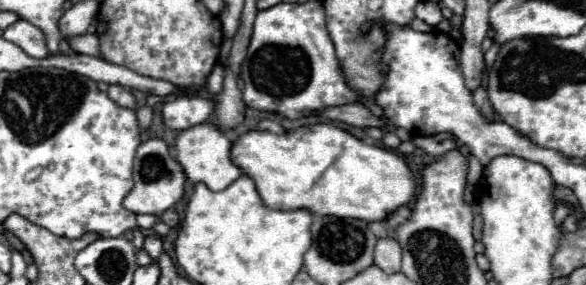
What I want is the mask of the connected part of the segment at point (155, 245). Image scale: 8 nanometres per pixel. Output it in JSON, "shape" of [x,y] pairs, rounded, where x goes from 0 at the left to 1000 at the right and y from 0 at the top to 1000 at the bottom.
{"shape":[[[266,825],[247,832],[244,870],[251,881],[256,902],[266,916],[278,884],[276,839],[266,832]]]}

